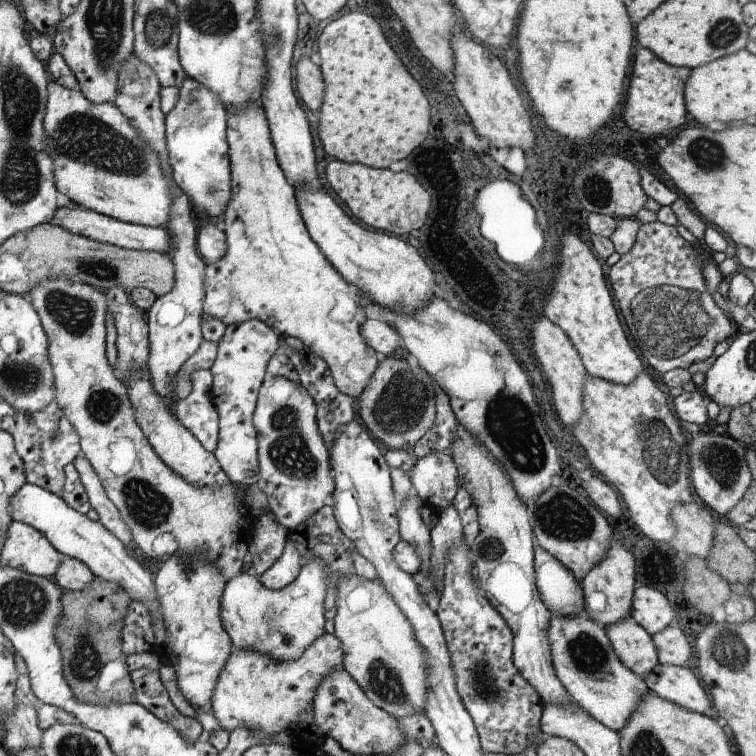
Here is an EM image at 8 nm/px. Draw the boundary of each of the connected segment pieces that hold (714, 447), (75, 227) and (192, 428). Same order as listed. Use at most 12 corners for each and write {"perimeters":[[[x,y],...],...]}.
{"perimeters":[[[728,434],[689,436],[697,500],[726,516],[753,482]],[[64,205],[53,223],[125,249],[166,253],[166,227]],[[210,369],[193,372],[193,390],[174,415],[215,453],[219,416]]]}

